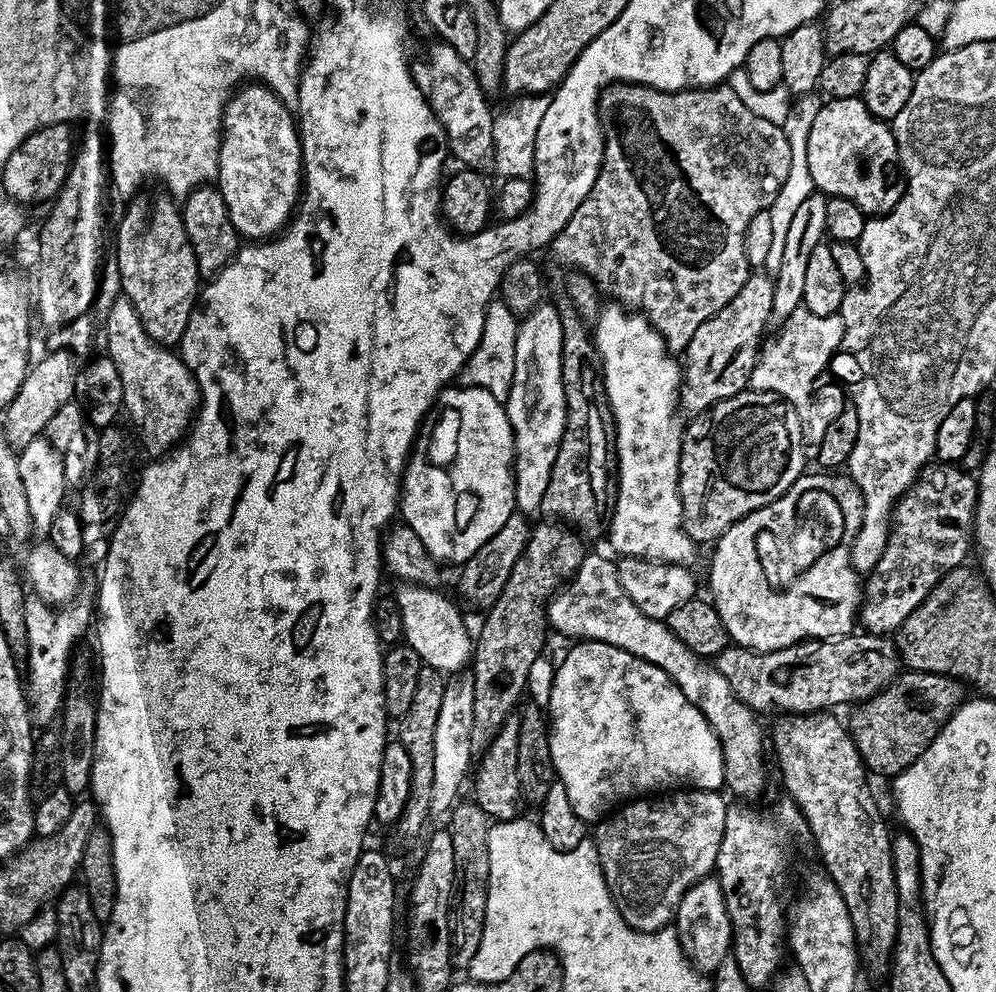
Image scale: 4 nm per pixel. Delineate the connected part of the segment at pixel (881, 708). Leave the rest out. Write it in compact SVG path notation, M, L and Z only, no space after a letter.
M904 670L887 688L875 692L869 700L859 701L851 709L852 717L847 717L846 727L865 769L869 773L877 772L880 776L894 778L902 770L909 768L928 749L930 742L934 742L936 735L943 730L948 719L960 709L960 705L965 703L964 692L966 693L966 685L961 680L942 674Z

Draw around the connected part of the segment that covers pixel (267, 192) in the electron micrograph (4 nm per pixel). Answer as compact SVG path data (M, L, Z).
M248 82L233 92L224 107L224 127L220 133L220 170L218 187L226 202L230 222L234 222L241 237L263 242L285 231L292 219L302 191L304 151L300 149L300 129L289 105L283 104L266 85Z

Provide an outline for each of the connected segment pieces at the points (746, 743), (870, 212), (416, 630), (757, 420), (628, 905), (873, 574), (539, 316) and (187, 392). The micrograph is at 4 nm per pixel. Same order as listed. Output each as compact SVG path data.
M592 554L585 555L584 561L580 563L580 569L577 570L575 576L572 577L571 580L567 581L557 591L556 595L551 597L550 603L546 608L546 615L548 618L548 623L551 625L553 629L557 628L558 631L561 632L564 636L576 636L572 638L579 638L581 641L585 640L601 640L602 642L606 642L610 646L614 646L615 648L621 648L622 650L626 650L630 654L634 654L638 658L642 658L646 662L650 662L654 666L658 666L662 669L663 672L667 676L673 680L674 683L678 685L678 687L682 690L682 694L686 694L686 698L693 706L698 709L701 714L706 718L706 722L708 725L712 727L714 730L714 734L718 738L718 742L720 743L720 749L722 750L722 758L724 759L724 783L726 785L727 791L732 791L736 798L748 798L744 796L756 796L760 791L764 788L764 744L766 748L766 736L760 733L760 724L758 721L757 713L753 712L752 709L746 707L740 699L734 694L734 690L730 690L730 682L726 682L726 678L722 678L722 674L718 669L715 668L705 657L699 656L698 654L694 654L694 650L690 650L690 646L686 646L685 643L680 642L676 635L672 633L670 629L668 629L667 623L664 620L655 620L654 618L650 618L646 614L642 614L642 610L638 610L638 606L634 606L634 602L631 598L626 594L626 590L622 590L622 582L618 582L618 578L616 577L616 564L613 561L608 561L604 556L592 556Z
M860 96L829 99L811 120L802 144L802 160L813 189L827 197L848 199L868 218L890 211L902 198L906 183L891 127L870 114Z
M401 583L399 587L394 595L402 610L403 643L409 644L427 667L437 668L442 674L456 674L467 669L474 651L474 640L470 632L468 636L464 616L456 609L455 602L447 600L436 588L406 583Z
M745 390L726 398L722 402L712 405L707 412L689 419L684 428L684 441L680 447L680 497L682 498L682 518L684 519L684 529L691 540L696 541L697 545L711 545L720 539L734 522L746 518L754 510L765 508L770 502L780 500L784 493L788 491L789 486L805 475L804 468L804 428L800 425L801 413L795 406L783 400L781 396L776 396L772 392L753 392Z
M672 790L667 794L656 794L651 798L637 798L623 806L615 809L607 818L599 821L595 825L596 833L594 839L600 865L604 871L604 877L608 883L608 889L611 890L612 896L616 899L616 908L622 914L622 918L634 930L639 932L657 932L660 928L669 927L673 923L678 906L686 894L697 882L713 875L718 858L718 846L722 846L722 834L726 826L726 814L728 813L728 804L726 800L720 797L719 791L701 792L699 790Z
M929 462L920 469L912 487L900 497L892 514L888 530L886 548L882 550L882 558L867 573L862 584L862 599L860 602L859 623L863 631L877 634L892 634L900 623L917 608L934 590L934 586L950 570L961 567L968 556L968 548L974 544L974 529L976 526L976 503L980 485L977 477L971 472L965 472L956 464Z
M541 302L531 313L519 321L514 346L514 378L506 401L508 421L512 436L516 440L514 475L516 477L516 507L521 513L532 514L539 509L554 470L554 458L558 458L558 446L566 426L566 398L562 382L562 362L564 361L565 321L560 321L560 312L554 305Z
M126 298L116 299L110 306L108 316L104 320L102 336L108 342L106 355L118 366L118 378L122 378L122 394L124 395L123 411L140 427L140 440L144 448L152 454L164 454L177 442L185 439L190 425L200 407L200 387L196 385L196 378L184 365L183 360L171 347L157 344L142 330L142 322L134 310L134 306Z

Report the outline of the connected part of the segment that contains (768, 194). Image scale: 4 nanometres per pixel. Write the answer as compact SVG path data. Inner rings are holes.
M724 82L711 88L686 88L683 92L663 92L645 84L610 84L600 94L600 125L604 128L604 157L598 178L590 194L586 194L582 206L574 210L570 222L566 222L564 229L553 238L550 252L562 263L569 264L572 270L587 276L603 295L604 292L608 295L605 297L643 314L662 334L669 353L683 353L690 338L694 338L694 330L718 314L718 310L722 310L722 306L726 306L726 302L730 302L730 298L734 298L734 294L738 294L747 282L750 265L744 249L744 235L758 213L772 207L774 198L778 198L778 190L782 190L790 174L790 162L794 158L790 142L786 142L781 125L758 118L758 114L752 113L746 102L742 102L742 98L738 98L738 94L734 94L734 90Z

